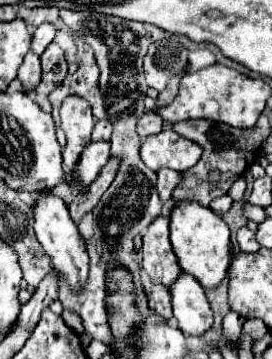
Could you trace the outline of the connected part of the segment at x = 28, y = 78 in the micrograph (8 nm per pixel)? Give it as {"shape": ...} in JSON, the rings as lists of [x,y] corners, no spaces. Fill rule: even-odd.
{"shape":[[[28,52],[26,58],[24,58],[24,62],[22,62],[22,66],[18,68],[18,80],[22,82],[24,88],[30,90],[28,94],[30,94],[32,98],[36,96],[34,88],[36,88],[38,82],[40,82],[40,74],[42,74],[42,70],[40,70],[40,56],[36,56],[34,52]]]}

